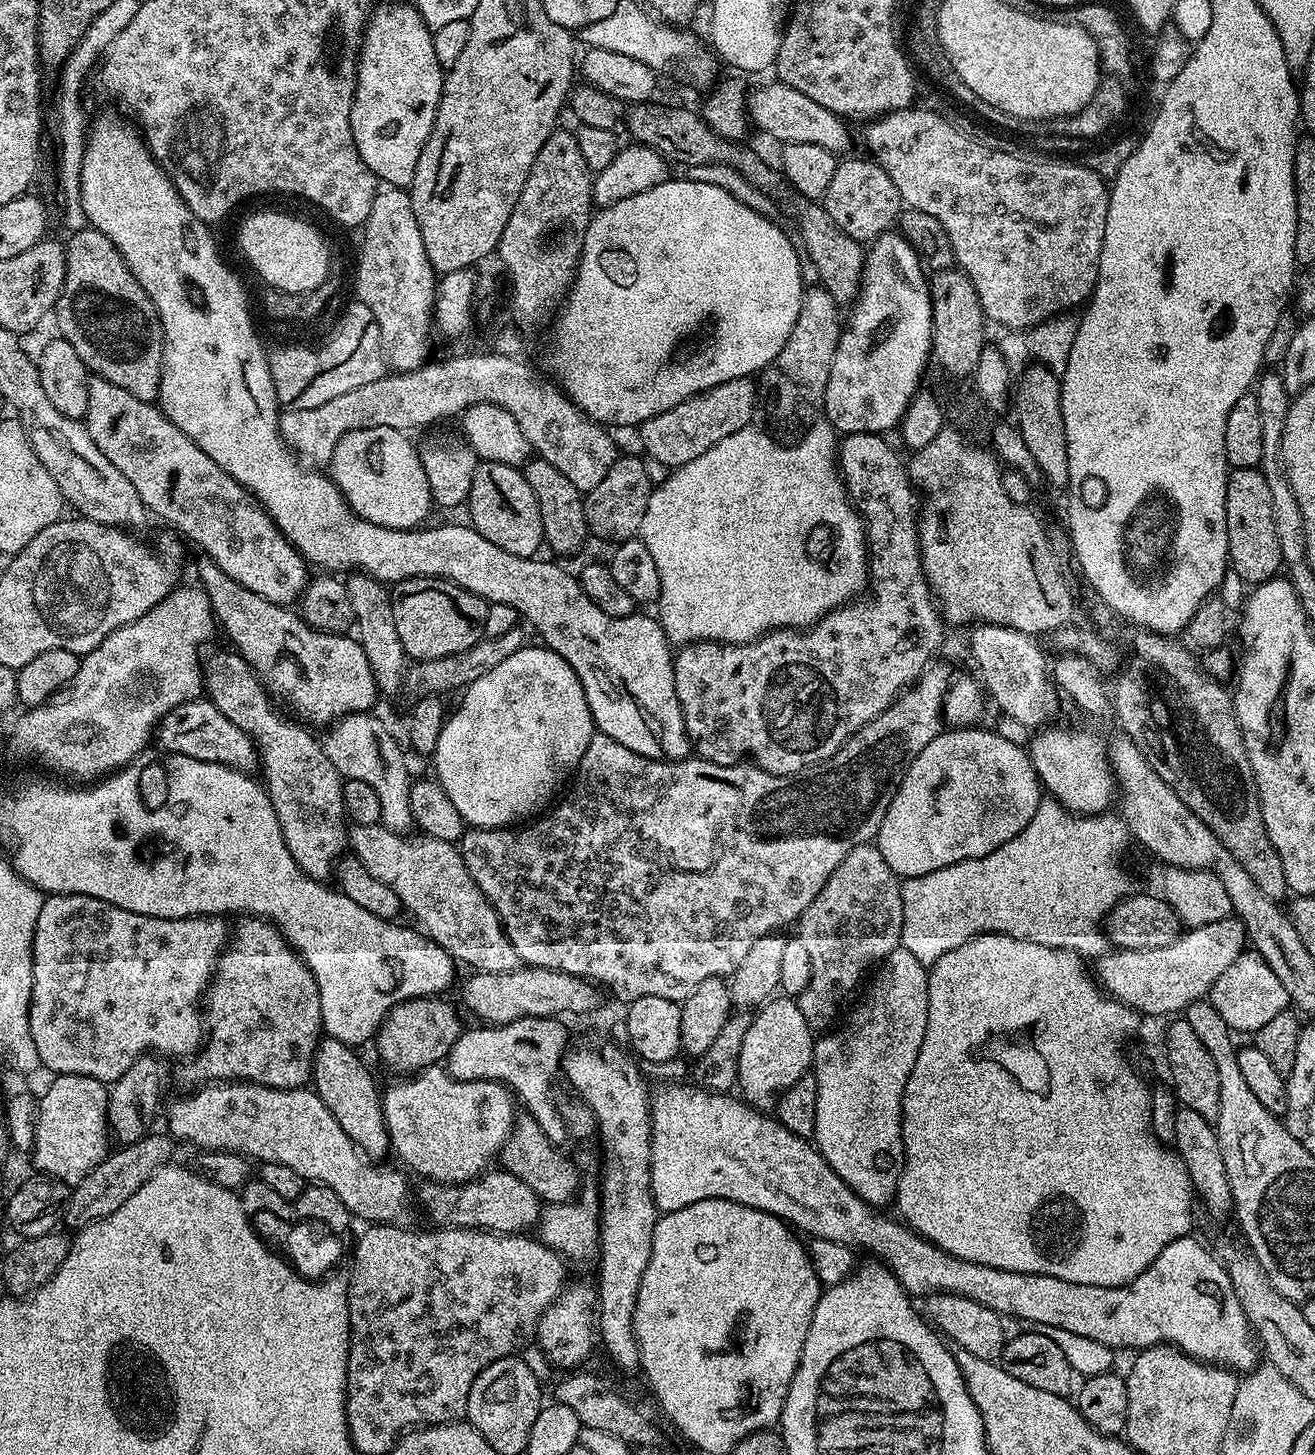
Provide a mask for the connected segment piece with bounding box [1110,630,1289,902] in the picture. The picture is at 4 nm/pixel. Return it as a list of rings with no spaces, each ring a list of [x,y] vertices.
[[[1136,630],[1133,633],[1132,641],[1128,644],[1128,661],[1125,662],[1124,669],[1122,669],[1123,664],[1119,669],[1121,672],[1120,677],[1116,680],[1116,693],[1112,692],[1110,696],[1111,707],[1114,710],[1116,707],[1116,720],[1120,723],[1119,731],[1123,735],[1129,736],[1138,746],[1138,750],[1142,750],[1146,762],[1150,762],[1150,766],[1154,766],[1158,778],[1162,778],[1162,782],[1166,782],[1166,786],[1170,786],[1170,790],[1174,790],[1174,794],[1178,794],[1178,798],[1182,798],[1182,802],[1186,802],[1186,806],[1190,806],[1190,810],[1194,810],[1194,814],[1198,814],[1198,818],[1202,818],[1202,822],[1206,822],[1206,826],[1210,826],[1210,830],[1214,830],[1214,834],[1222,842],[1222,846],[1226,846],[1226,850],[1230,850],[1230,854],[1236,859],[1238,866],[1242,866],[1242,870],[1246,870],[1246,874],[1250,874],[1250,878],[1254,878],[1254,886],[1258,886],[1258,890],[1262,890],[1262,894],[1266,894],[1266,898],[1277,902],[1283,901],[1283,896],[1289,895],[1286,870],[1282,870],[1282,858],[1278,858],[1278,850],[1274,850],[1274,842],[1270,842],[1270,838],[1266,834],[1266,822],[1262,818],[1260,795],[1256,789],[1250,758],[1246,754],[1242,730],[1236,720],[1234,700],[1229,689],[1227,692],[1218,681],[1211,680],[1200,669],[1199,662],[1192,657],[1195,656],[1193,649],[1185,646],[1179,639],[1161,636],[1159,632]]]

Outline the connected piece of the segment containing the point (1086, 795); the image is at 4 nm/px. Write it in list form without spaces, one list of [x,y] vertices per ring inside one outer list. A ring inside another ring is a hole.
[[[1045,727],[1032,740],[1032,765],[1043,791],[1069,812],[1078,816],[1099,816],[1113,807],[1118,796],[1116,776],[1106,759],[1106,748],[1092,732],[1071,732],[1068,728]]]

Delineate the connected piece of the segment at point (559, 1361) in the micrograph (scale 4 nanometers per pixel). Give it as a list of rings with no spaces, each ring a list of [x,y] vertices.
[[[591,1283],[571,1284],[561,1291],[549,1308],[545,1308],[535,1334],[549,1362],[556,1368],[568,1368],[564,1370],[576,1370],[587,1365],[584,1363],[592,1347],[598,1344],[598,1297],[595,1287]]]

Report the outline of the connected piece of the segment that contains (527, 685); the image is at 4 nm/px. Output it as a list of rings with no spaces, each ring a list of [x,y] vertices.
[[[525,646],[514,654],[510,654],[510,658],[506,658],[506,662],[494,666],[494,670],[482,674],[482,678],[469,684],[467,688],[463,689],[462,696],[464,696],[464,701],[461,702],[460,709],[453,716],[451,713],[445,719],[442,734],[438,734],[438,746],[434,753],[434,759],[436,759],[435,779],[439,781],[450,801],[454,802],[455,809],[458,810],[458,814],[461,815],[468,828],[507,828],[539,817],[557,799],[556,791],[564,783],[567,785],[573,779],[576,767],[582,762],[582,754],[586,754],[586,746],[590,746],[590,738],[594,734],[590,706],[586,702],[582,682],[578,682],[578,674],[574,674],[570,662],[566,662],[566,658],[562,658],[554,650],[543,646],[537,646],[537,648]]]

